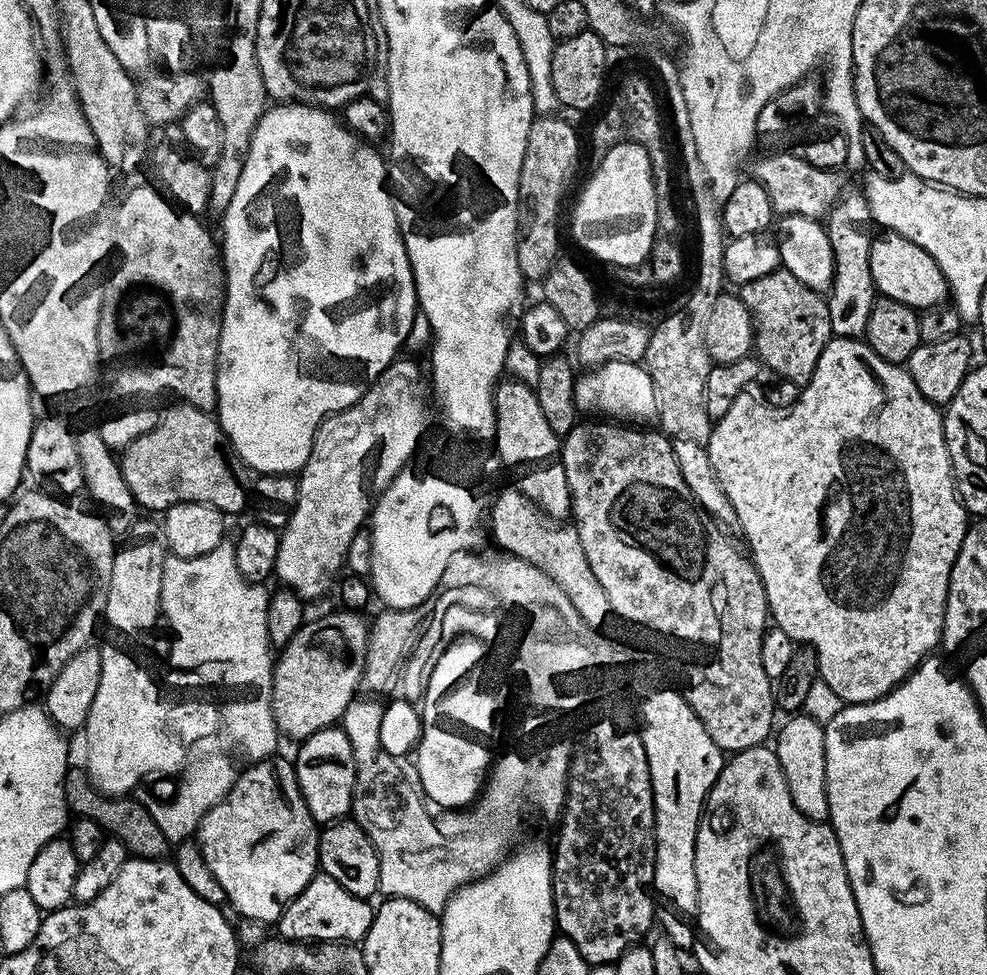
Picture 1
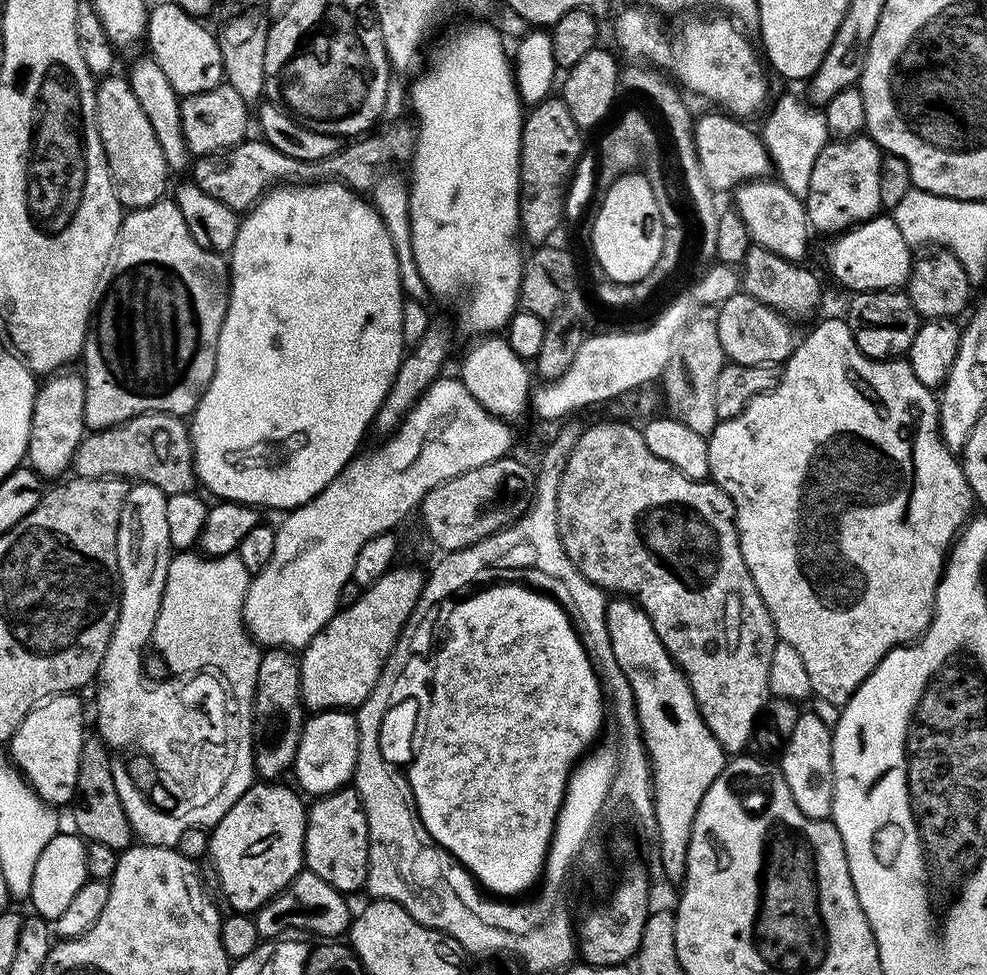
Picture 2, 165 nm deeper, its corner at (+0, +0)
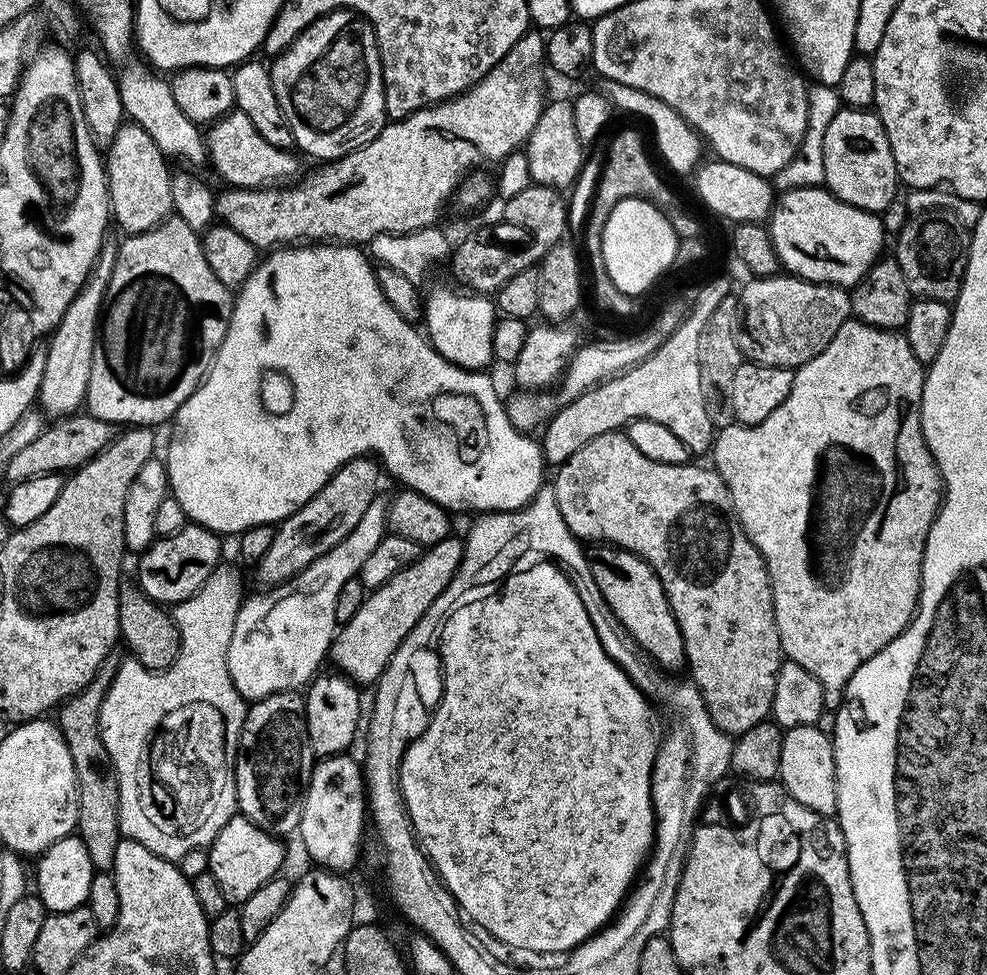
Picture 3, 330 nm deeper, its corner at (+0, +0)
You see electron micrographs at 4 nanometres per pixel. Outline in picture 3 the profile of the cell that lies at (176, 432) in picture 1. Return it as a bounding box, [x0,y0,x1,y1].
[2,414,114,485]

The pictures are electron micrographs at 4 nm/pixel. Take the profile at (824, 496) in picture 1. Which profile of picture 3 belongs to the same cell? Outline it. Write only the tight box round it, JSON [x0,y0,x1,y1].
[710,318,944,710]

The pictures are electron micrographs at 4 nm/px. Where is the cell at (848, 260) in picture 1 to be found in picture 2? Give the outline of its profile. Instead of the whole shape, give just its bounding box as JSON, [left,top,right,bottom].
[803,134,882,234]

